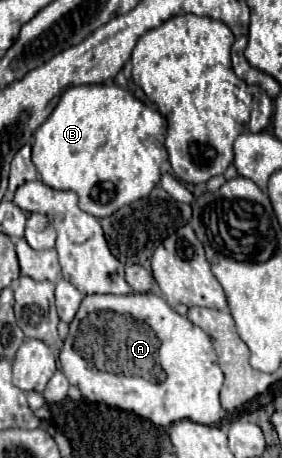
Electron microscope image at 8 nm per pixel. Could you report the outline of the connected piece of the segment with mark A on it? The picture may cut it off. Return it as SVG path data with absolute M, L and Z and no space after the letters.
M155 293L85 295L75 319L69 325L59 361L69 383L79 387L85 399L133 411L161 427L169 427L171 423L183 419L215 425L225 415L219 403L223 373L209 335L187 317L175 313L169 303Z

